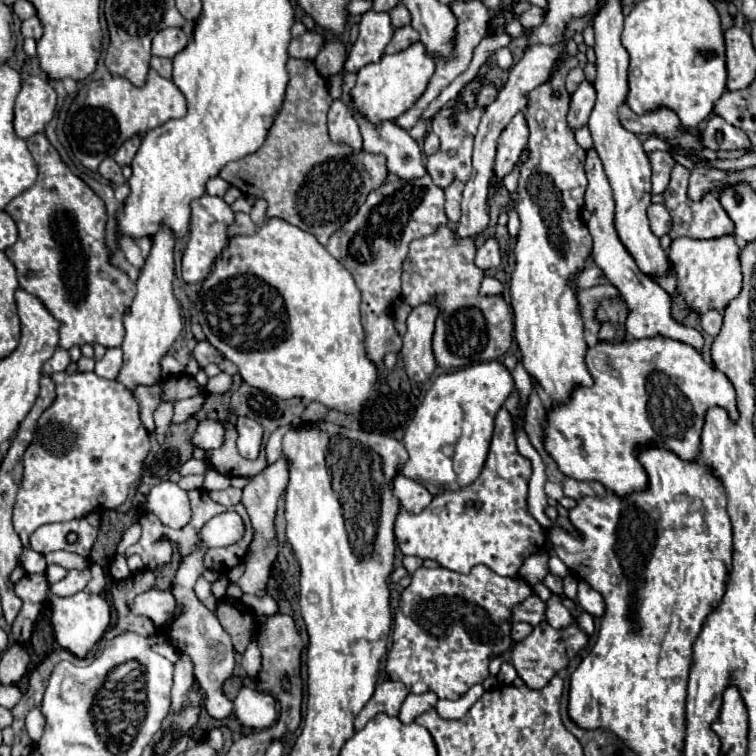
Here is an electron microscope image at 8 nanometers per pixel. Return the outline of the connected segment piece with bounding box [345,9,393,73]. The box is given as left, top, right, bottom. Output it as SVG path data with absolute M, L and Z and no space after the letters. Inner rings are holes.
M373 9L363 13L359 23L359 37L345 59L345 69L357 73L363 65L377 63L383 57L391 35L393 27L389 21L389 13L377 13Z

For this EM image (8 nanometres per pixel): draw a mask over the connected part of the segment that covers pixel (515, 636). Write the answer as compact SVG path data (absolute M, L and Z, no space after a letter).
M513 623L513 627L511 627L511 639L513 639L513 643L523 641L531 631L533 631L533 627L529 623Z

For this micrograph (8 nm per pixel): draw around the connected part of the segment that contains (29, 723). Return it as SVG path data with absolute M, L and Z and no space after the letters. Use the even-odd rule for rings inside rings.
M39 707L29 711L29 715L25 719L25 727L27 727L29 737L37 743L41 739L41 735L43 735L43 727L45 727L45 719L43 719L43 713L41 713Z

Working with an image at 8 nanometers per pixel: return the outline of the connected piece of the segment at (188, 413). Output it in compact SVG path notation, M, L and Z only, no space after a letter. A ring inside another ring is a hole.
M195 395L189 399L179 399L175 401L175 415L173 415L173 423L183 423L185 419L193 417L201 405L205 403L205 395Z

